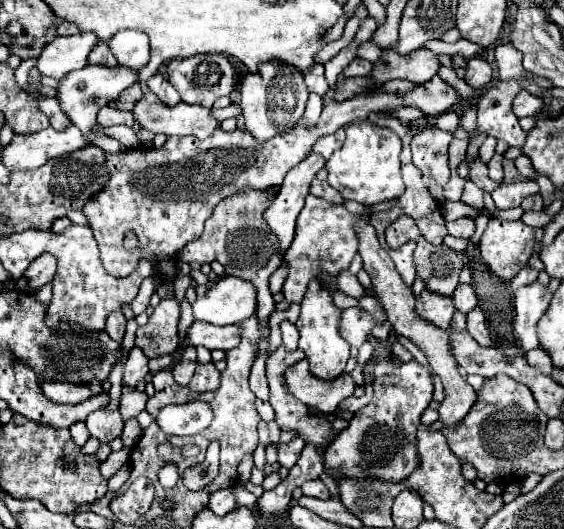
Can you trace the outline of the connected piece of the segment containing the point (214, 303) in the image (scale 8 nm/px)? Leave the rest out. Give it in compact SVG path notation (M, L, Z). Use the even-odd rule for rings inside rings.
M225 275L217 283L213 283L213 287L209 287L205 295L193 301L193 315L197 321L205 321L211 325L233 325L253 315L255 303L257 303L255 297L257 297L257 291L249 281Z

